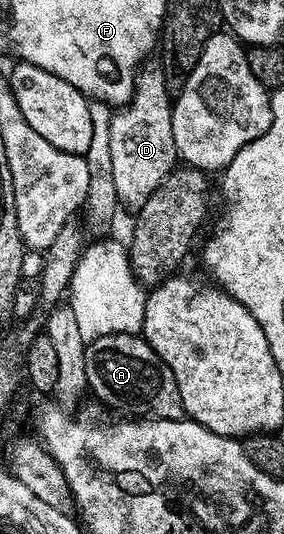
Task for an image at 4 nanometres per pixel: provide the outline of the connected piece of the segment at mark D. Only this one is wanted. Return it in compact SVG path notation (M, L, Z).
M146 64L135 78L133 97L129 104L118 108L111 119L111 176L115 179L118 202L122 206L130 205L133 211L147 203L147 199L164 183L179 161L173 134L171 94L165 87L161 68L156 64L148 65Z

